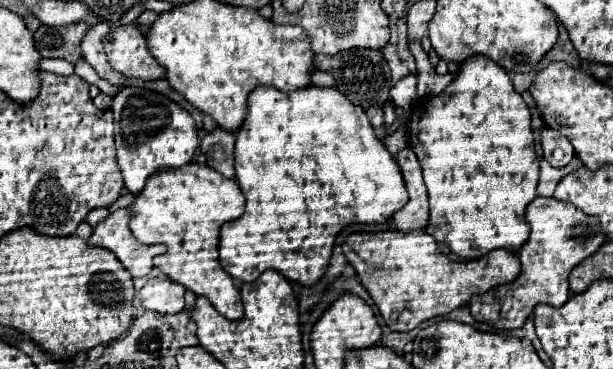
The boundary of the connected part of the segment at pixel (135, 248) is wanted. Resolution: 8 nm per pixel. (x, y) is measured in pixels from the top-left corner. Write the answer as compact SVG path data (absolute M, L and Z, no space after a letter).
M129 208L111 212L101 220L89 238L89 244L111 250L131 276L147 276L153 268L153 258L165 252L161 244L141 244L129 230Z

